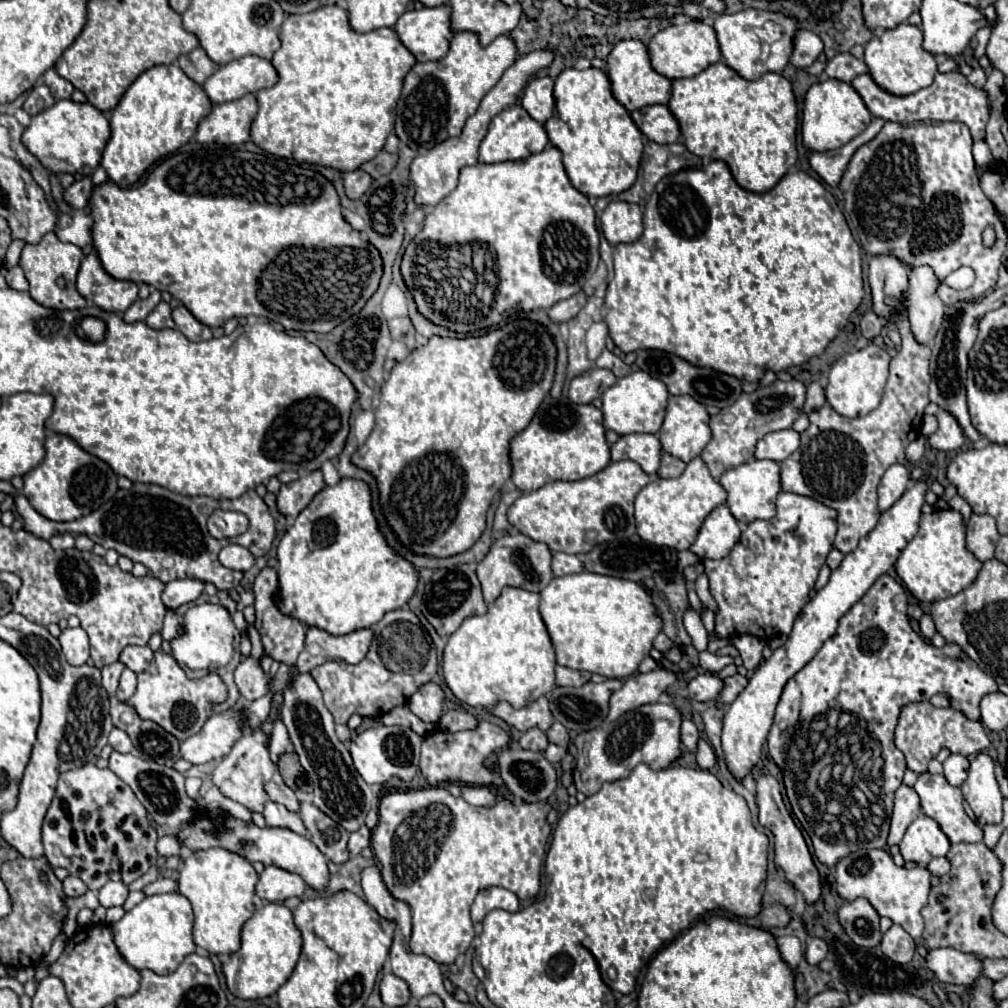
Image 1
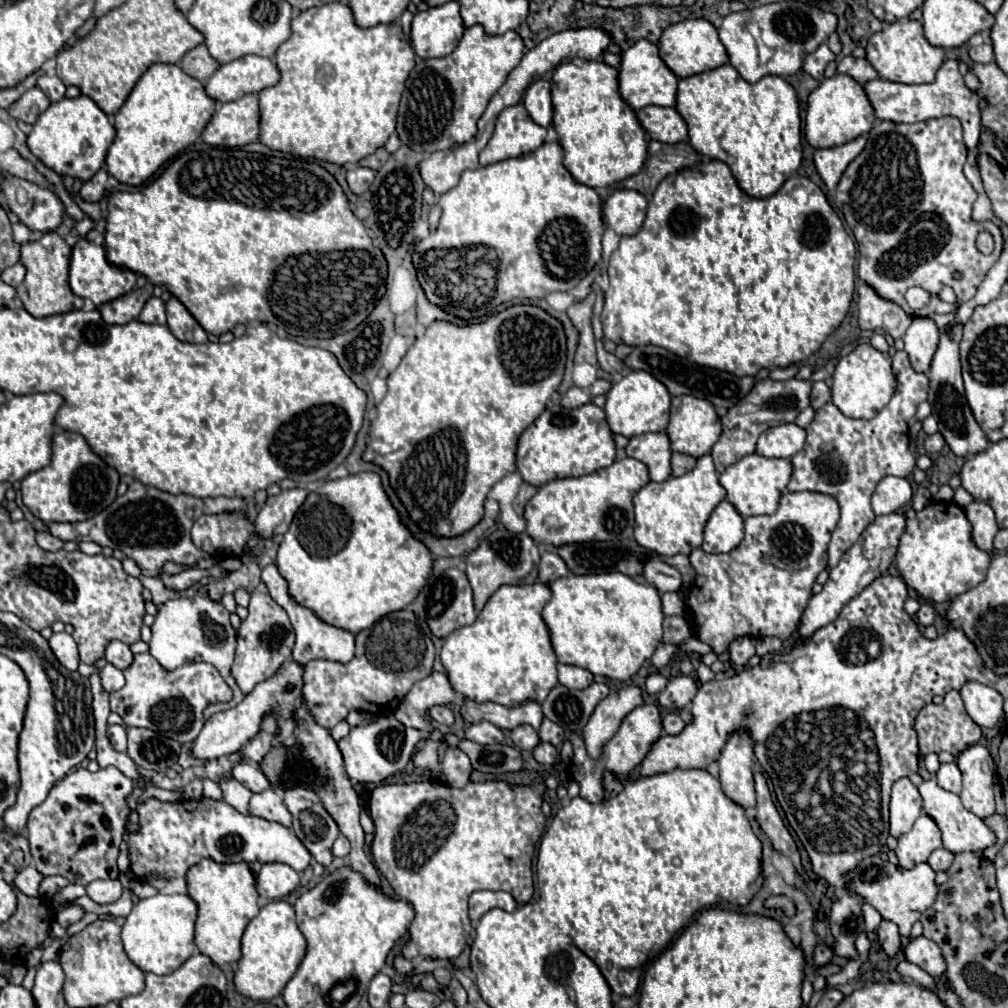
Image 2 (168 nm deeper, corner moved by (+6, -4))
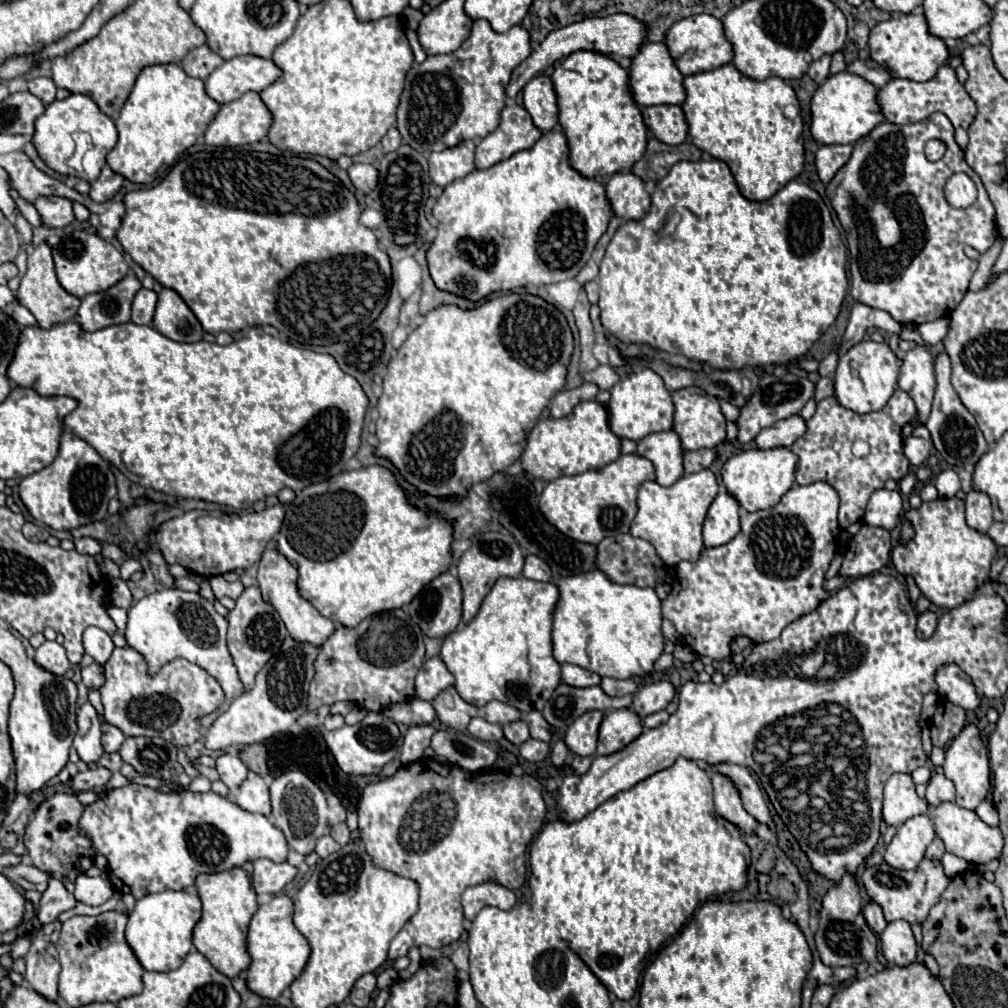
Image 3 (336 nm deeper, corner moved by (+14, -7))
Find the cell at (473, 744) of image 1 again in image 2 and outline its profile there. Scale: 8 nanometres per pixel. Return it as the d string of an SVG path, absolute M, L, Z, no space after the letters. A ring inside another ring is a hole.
M482 720L480 724L472 724L466 728L466 738L480 742L480 744L492 744L492 742L504 742L504 732L490 724L488 720Z

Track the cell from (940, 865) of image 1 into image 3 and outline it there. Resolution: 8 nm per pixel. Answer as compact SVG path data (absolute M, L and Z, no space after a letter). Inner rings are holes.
M936 837L936 839L928 845L928 849L926 849L926 857L932 859L932 861L938 861L938 859L942 859L942 855L944 855L944 843Z

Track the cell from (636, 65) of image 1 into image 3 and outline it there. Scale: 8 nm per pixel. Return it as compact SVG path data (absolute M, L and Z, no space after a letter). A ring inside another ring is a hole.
M644 43L638 51L638 55L632 57L632 65L628 69L628 87L632 93L632 99L640 107L650 105L682 105L686 93L682 87L682 75L676 69L668 49L664 43Z

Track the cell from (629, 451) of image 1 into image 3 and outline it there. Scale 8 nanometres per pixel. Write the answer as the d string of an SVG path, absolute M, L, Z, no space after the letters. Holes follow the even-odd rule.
M674 431L650 433L638 441L636 455L652 461L656 469L656 481L664 487L678 481L682 473L682 447Z

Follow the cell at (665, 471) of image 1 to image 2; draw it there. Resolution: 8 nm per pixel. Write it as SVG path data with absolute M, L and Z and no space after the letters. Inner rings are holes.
M680 452L672 454L672 476L682 476L682 474L690 472L694 466L696 466L696 458L694 456L680 454Z

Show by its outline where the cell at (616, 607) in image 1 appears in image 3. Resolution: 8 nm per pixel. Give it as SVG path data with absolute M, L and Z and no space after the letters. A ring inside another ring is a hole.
M600 569L560 577L556 587L560 597L552 613L552 647L554 659L560 665L572 663L612 679L638 677L652 669L664 647L664 635L660 631L662 603L652 587L608 581Z

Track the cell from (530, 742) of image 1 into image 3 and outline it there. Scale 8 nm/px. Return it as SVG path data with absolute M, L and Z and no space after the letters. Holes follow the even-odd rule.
M524 721L506 723L506 725L502 725L502 729L504 729L506 739L508 739L510 743L514 743L516 747L518 747L518 745L522 745L522 743L530 737L530 733L528 733L528 725L526 725Z

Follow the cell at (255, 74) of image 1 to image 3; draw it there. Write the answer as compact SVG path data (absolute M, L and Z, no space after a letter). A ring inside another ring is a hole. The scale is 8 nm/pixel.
M256 55L234 57L224 61L212 75L204 81L206 93L216 103L230 103L240 99L246 91L262 91L280 77L280 69L272 59L262 59Z

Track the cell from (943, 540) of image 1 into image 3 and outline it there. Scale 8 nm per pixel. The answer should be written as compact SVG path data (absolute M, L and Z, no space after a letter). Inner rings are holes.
M938 497L936 501L930 503L922 503L918 509L910 509L902 515L902 523L912 523L914 527L914 537L908 543L898 543L892 549L892 563L896 567L896 571L904 577L914 577L918 589L922 591L922 595L934 603L936 607L946 607L946 609L954 609L958 605L962 605L964 601L968 601L972 597L972 593L978 589L978 585L982 585L988 579L990 573L990 565L996 557L996 545L994 541L984 535L978 533L974 529L970 529L966 525L964 519L964 501L956 499L956 497Z

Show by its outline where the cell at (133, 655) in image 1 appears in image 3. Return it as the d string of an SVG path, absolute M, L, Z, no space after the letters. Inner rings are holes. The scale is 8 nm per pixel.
M88 627L84 631L84 649L90 657L94 657L96 663L104 665L108 661L108 657L112 655L112 649L114 649L114 643L110 639L108 633L104 633L102 629L98 627Z

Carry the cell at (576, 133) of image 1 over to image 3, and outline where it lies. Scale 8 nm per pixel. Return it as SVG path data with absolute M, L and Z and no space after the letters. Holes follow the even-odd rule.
M576 51L554 67L552 83L572 169L588 179L604 179L612 173L632 169L646 151L648 131L642 121L642 111L628 91L628 71L606 55Z

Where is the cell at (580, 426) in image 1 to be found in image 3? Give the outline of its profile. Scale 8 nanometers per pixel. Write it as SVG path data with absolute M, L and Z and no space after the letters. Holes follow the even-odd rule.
M582 401L566 417L540 419L526 431L526 447L520 455L522 471L544 481L554 481L562 475L578 475L590 469L600 469L620 455L620 439L608 427L606 407L596 401Z

